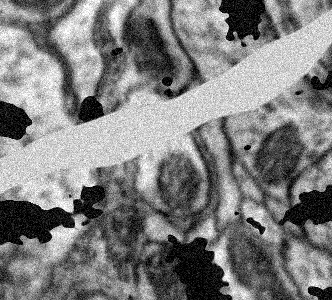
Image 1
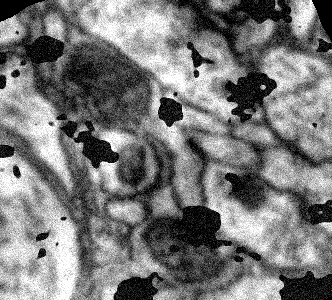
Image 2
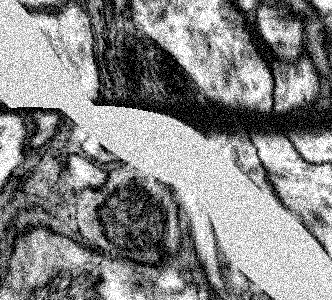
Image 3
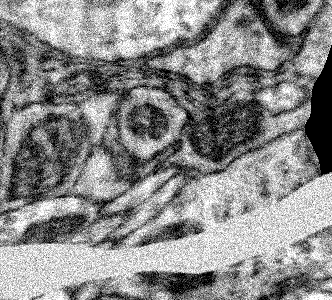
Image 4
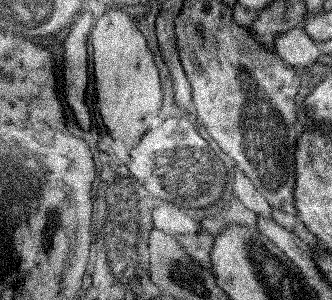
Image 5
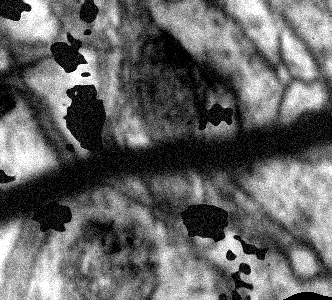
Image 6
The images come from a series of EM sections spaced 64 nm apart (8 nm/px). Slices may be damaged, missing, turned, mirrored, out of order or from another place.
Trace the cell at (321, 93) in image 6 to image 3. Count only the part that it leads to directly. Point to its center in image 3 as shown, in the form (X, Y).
(300, 87)

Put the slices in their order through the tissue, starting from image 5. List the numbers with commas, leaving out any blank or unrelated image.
5, 1, 4, 2, 3, 6

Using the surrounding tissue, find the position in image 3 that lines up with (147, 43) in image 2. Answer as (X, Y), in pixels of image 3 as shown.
(199, 52)

